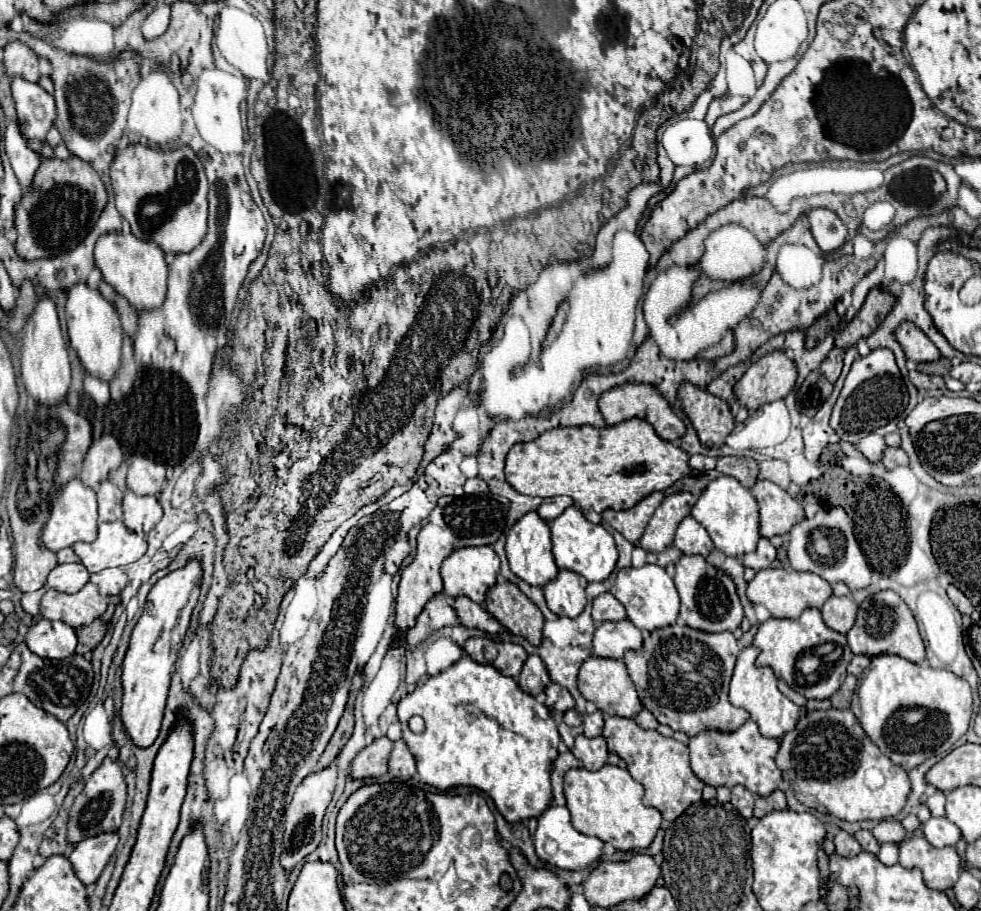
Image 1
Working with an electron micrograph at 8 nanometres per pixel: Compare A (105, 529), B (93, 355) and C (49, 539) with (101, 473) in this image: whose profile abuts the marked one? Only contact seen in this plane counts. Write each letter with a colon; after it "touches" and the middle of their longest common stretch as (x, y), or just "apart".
A: apart
B: apart
C: touches (85, 484)

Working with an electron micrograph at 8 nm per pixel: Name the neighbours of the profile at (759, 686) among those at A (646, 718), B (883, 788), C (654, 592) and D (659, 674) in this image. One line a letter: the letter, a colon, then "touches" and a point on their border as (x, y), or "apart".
A: apart
B: touches (793, 728)
C: apart
D: touches (728, 688)

